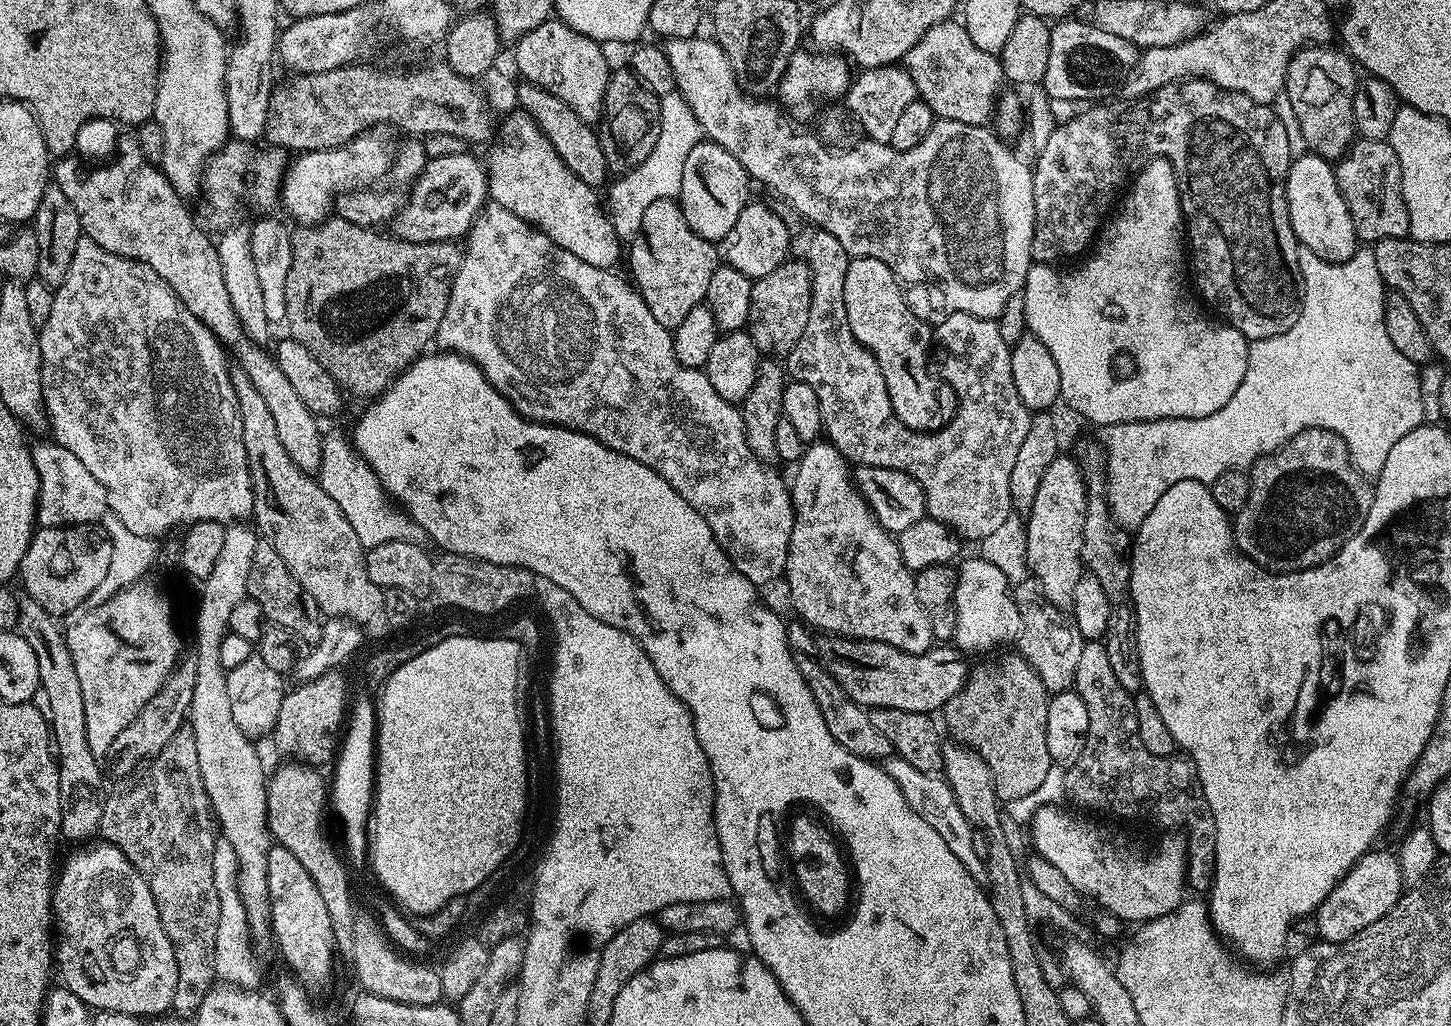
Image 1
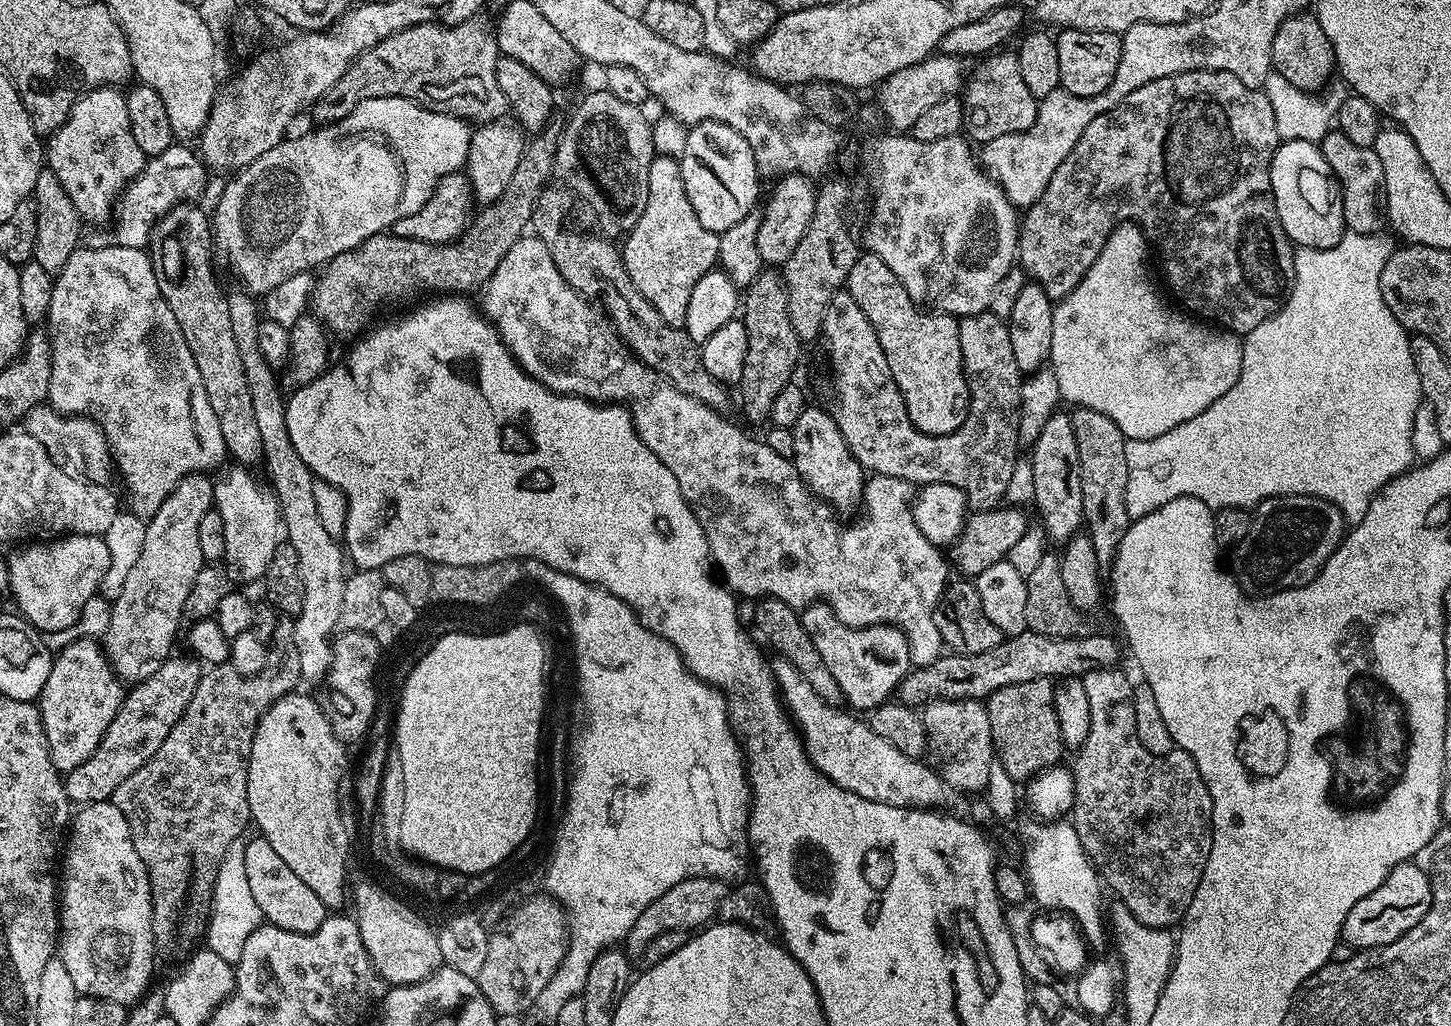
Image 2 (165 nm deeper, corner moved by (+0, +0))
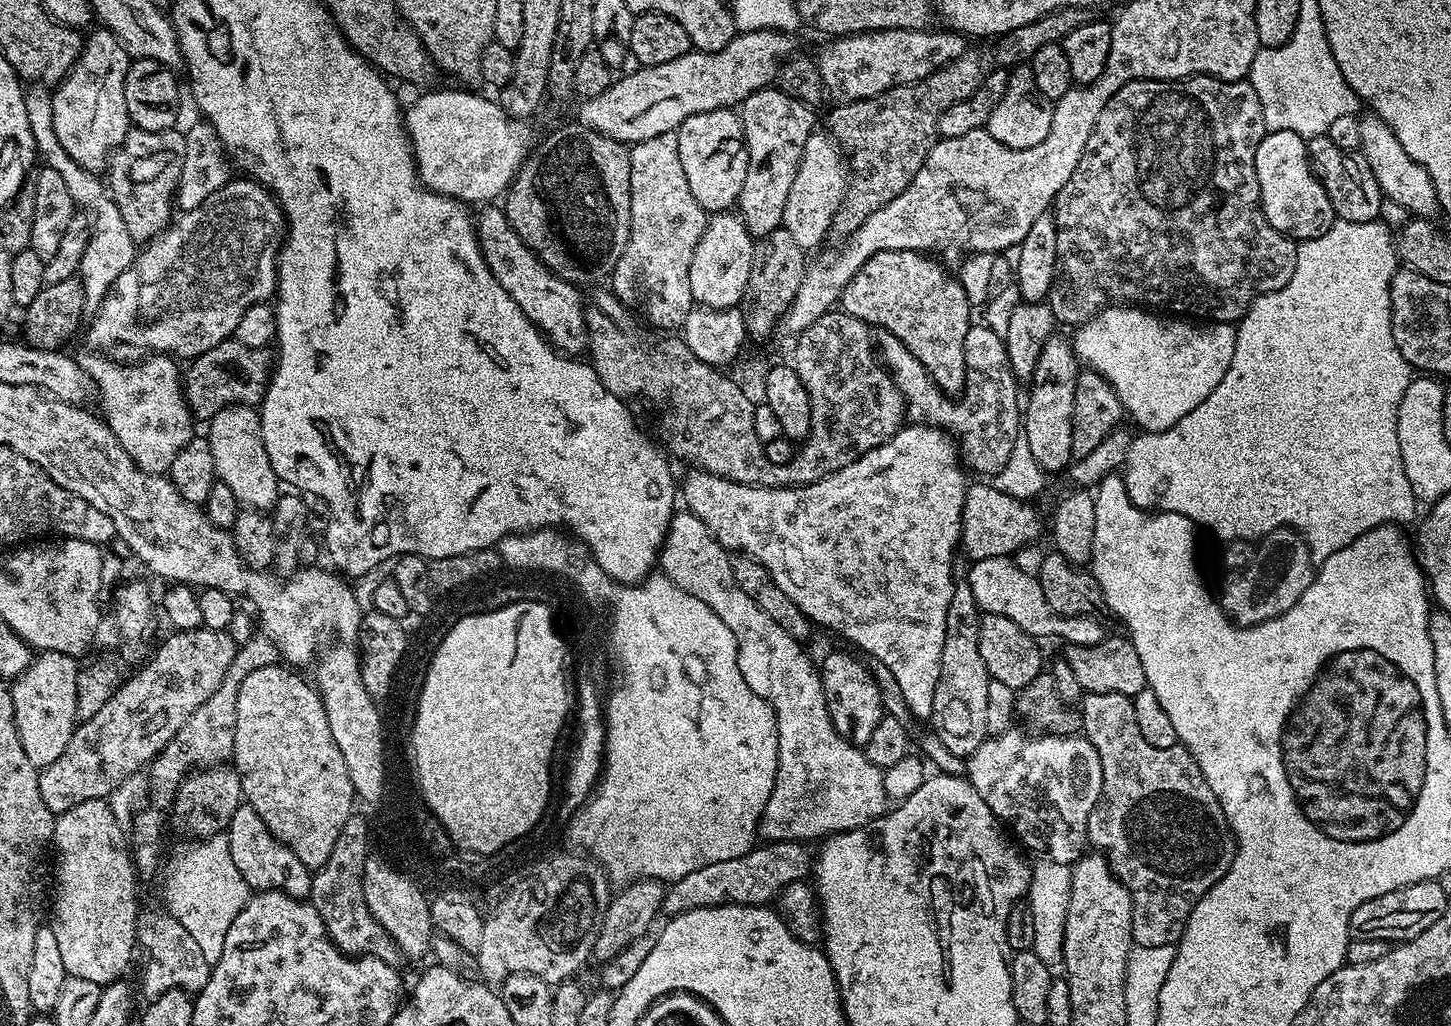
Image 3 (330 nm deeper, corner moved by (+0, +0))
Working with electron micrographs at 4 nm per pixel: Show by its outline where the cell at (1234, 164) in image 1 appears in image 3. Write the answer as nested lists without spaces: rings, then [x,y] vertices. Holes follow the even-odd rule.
[[[1199,75],[1186,76],[1182,80],[1133,79],[1126,86],[1122,86],[1122,90],[1118,90],[1118,94],[1114,94],[1110,102],[1106,102],[1102,114],[1098,114],[1098,122],[1094,122],[1094,130],[1086,142],[1086,150],[1082,150],[1082,158],[1078,158],[1078,166],[1074,166],[1074,174],[1070,174],[1070,182],[1066,182],[1062,190],[1058,190],[1050,212],[1052,219],[1056,221],[1058,258],[1056,277],[1046,302],[1057,325],[1085,324],[1109,301],[1135,302],[1152,310],[1167,310],[1172,314],[1187,314],[1189,317],[1201,316],[1204,319],[1201,321],[1204,322],[1232,324],[1244,317],[1256,297],[1282,290],[1282,286],[1286,286],[1286,282],[1290,282],[1294,274],[1297,241],[1274,230],[1260,204],[1256,151],[1264,135],[1266,129],[1262,102],[1258,102],[1258,94],[1254,94],[1254,86],[1248,83],[1247,79],[1218,80],[1214,76]]]

